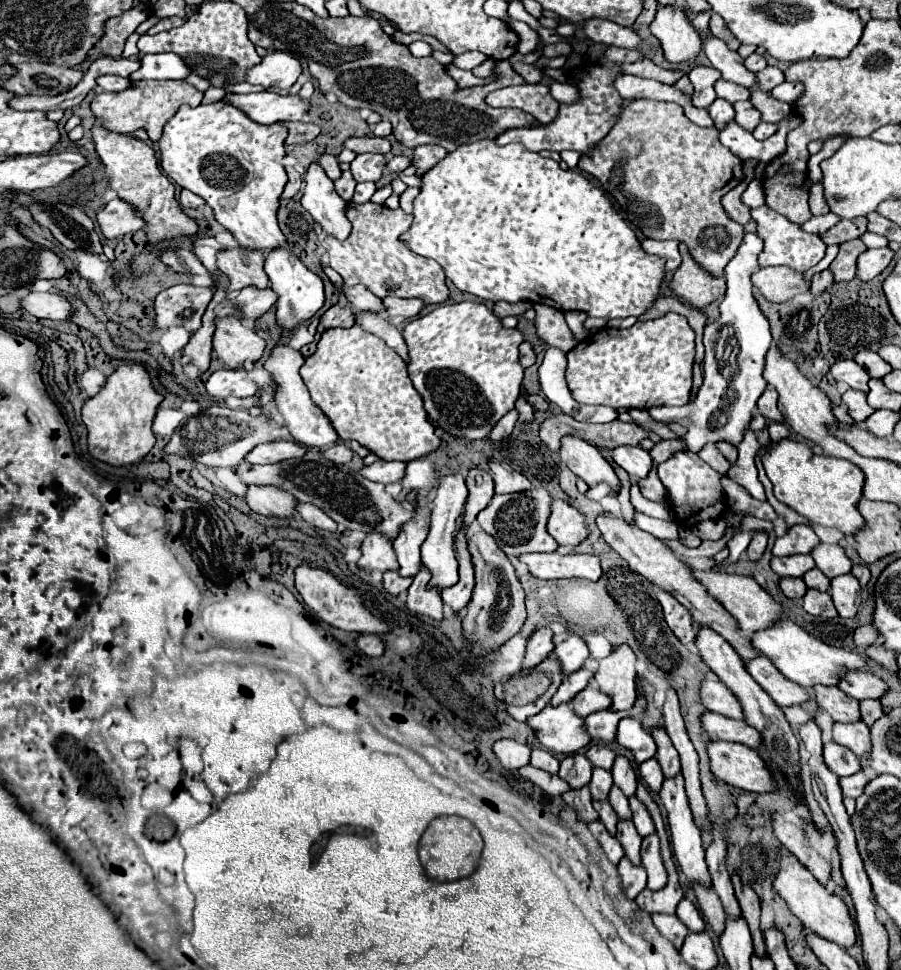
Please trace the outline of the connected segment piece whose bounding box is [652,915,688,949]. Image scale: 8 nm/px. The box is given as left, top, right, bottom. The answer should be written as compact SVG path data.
M652 915L652 921L656 925L656 929L676 947L682 947L684 937L688 935L688 929L680 923L680 919L676 915Z

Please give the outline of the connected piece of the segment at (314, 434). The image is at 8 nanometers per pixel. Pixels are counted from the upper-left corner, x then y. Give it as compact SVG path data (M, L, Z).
M278 345L272 349L270 359L264 363L264 367L268 369L268 373L272 375L272 379L276 381L278 389L276 389L276 405L278 411L282 413L284 419L284 427L290 431L292 439L304 447L310 449L322 449L328 445L334 445L338 441L338 433L334 431L330 419L322 413L320 407L316 407L308 395L306 385L300 379L300 367L304 365L304 357L300 355L300 351L294 351L286 345Z

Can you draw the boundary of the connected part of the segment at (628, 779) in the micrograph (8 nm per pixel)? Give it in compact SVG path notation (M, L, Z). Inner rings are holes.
M616 757L612 767L612 777L614 777L614 785L620 787L626 797L632 797L636 793L636 785L638 785L636 773L626 757Z

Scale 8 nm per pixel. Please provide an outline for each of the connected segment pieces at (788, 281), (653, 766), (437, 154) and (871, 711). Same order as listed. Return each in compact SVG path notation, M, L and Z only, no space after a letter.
M762 267L752 273L752 285L772 303L782 303L808 291L808 283L802 279L802 273L792 273L788 267Z
M656 759L644 761L644 763L638 767L638 771L640 771L640 777L642 777L644 785L646 785L650 791L658 793L658 791L660 791L660 785L662 785L662 781L664 781L664 775L660 773L658 761L656 761Z
M422 145L414 150L413 162L417 167L416 173L424 175L428 169L432 169L440 159L446 157L446 149L438 145Z
M864 699L860 701L860 713L862 713L862 721L870 727L878 717L884 715L882 705L878 699Z

